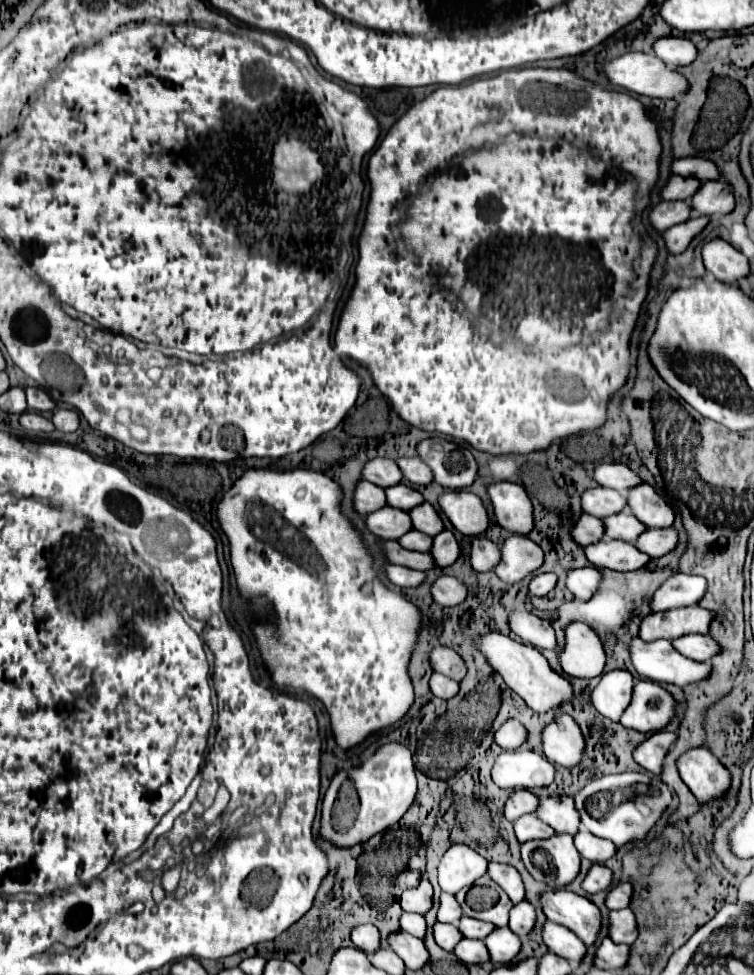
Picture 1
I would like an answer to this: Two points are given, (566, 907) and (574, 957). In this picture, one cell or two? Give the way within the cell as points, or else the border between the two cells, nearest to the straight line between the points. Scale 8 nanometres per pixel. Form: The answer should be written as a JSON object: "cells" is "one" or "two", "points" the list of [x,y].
{"cells":"two","points":[[547,920],[554,921],[554,923],[560,923],[560,925],[568,927],[570,931],[573,931],[577,935],[577,938],[580,938],[588,946]]}

